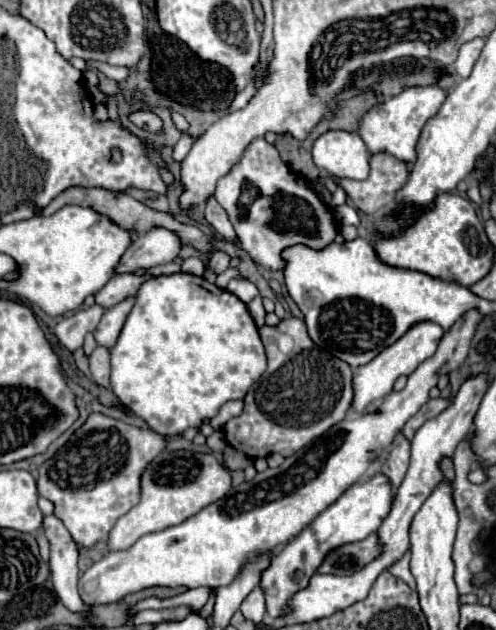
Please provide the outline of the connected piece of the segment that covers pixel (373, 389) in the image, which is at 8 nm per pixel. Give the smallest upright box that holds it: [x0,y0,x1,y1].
[351,323,443,413]

